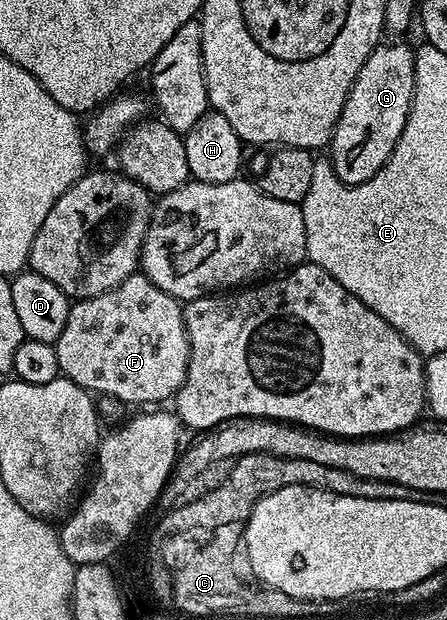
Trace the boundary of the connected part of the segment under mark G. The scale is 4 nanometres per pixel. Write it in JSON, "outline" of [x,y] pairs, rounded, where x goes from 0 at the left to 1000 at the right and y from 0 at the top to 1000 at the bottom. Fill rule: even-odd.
{"outline":[[[866,68],[843,71],[839,81],[828,87],[828,94],[819,94],[810,113],[801,113],[801,126],[792,126],[792,132],[783,139],[783,152],[765,171],[765,184],[743,210],[738,227],[743,273],[770,297],[808,297],[837,287],[837,281],[846,281],[846,274],[855,274],[864,255],[877,252],[881,235],[908,203],[908,190],[917,184],[917,171],[926,158],[931,85],[919,76],[913,79],[908,73],[895,71],[904,68],[877,69],[886,71],[866,71]]]}

